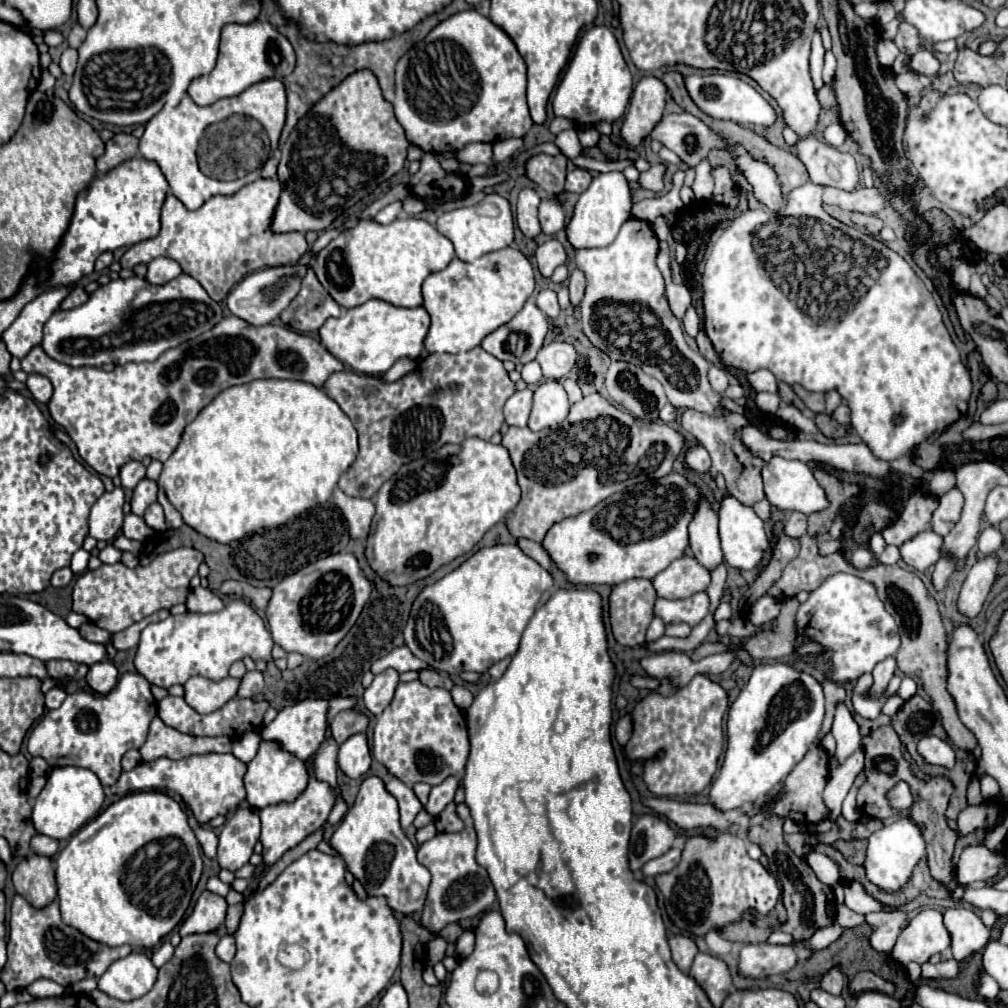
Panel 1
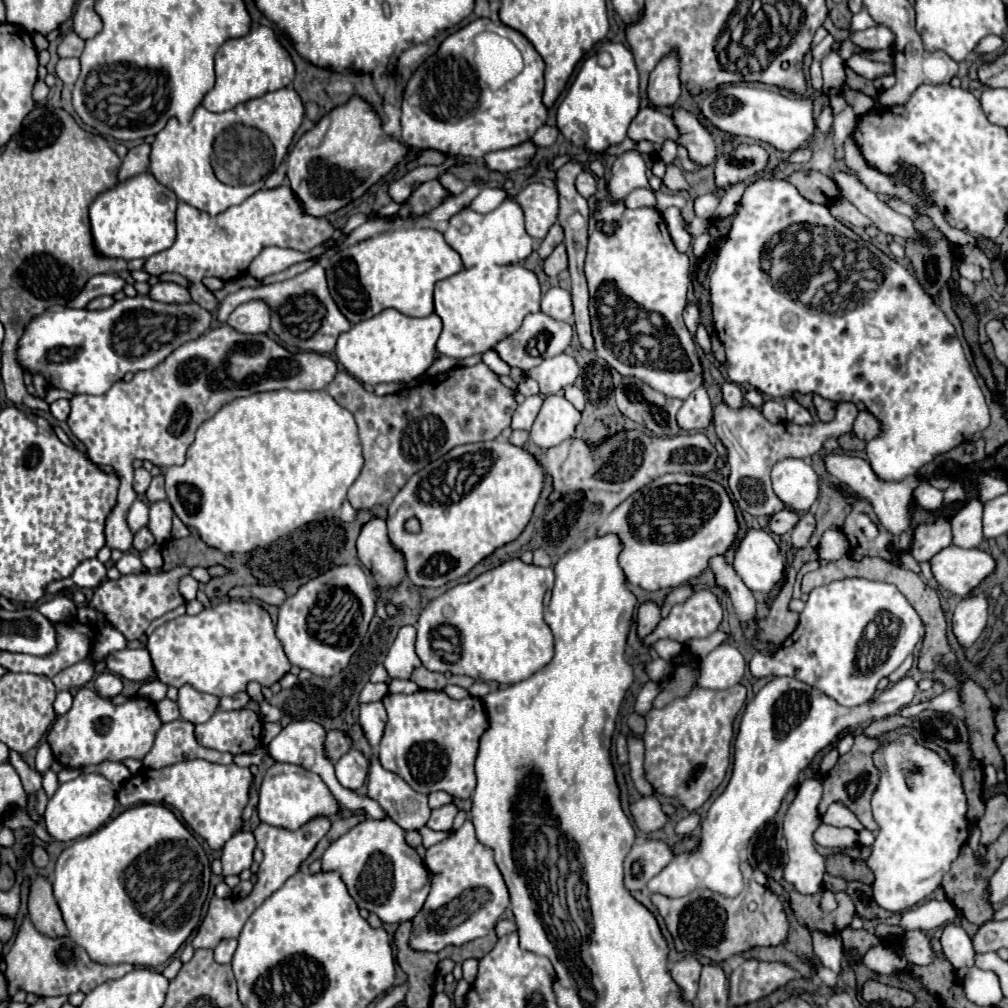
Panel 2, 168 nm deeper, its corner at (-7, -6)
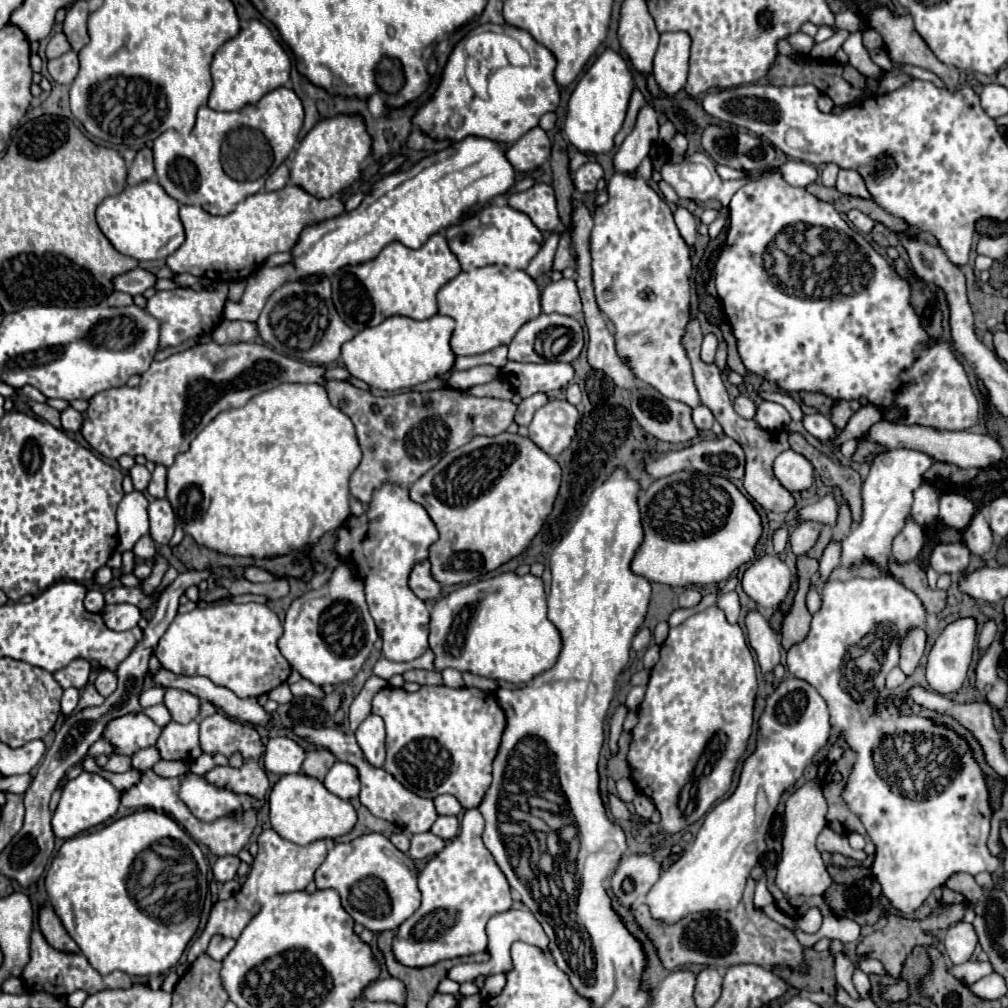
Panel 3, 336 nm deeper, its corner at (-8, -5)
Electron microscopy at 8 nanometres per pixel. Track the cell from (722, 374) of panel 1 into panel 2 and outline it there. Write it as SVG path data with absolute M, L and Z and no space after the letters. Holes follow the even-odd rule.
M726 382L726 384L722 386L722 396L724 396L724 402L726 402L730 408L742 408L742 404L744 404L742 390L740 390L734 382Z

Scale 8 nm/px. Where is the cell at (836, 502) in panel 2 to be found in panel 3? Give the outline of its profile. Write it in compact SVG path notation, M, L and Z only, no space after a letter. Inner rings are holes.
M841 503L841 505L839 505L837 523L835 523L835 525L825 525L825 527L823 527L823 531L821 531L821 535L819 535L819 539L817 539L817 543L809 549L807 555L819 559L819 557L823 555L823 549L825 549L825 545L827 545L829 541L843 541L843 539L849 535L851 525L853 525L853 521L851 521L849 507L847 507L845 503Z

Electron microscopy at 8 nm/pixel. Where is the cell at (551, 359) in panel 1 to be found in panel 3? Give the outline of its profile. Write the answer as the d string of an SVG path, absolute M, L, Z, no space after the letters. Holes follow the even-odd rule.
M507 361L507 365L501 369L501 375L515 387L521 397L529 397L533 393L559 391L573 379L575 371L571 363L563 361L541 365Z

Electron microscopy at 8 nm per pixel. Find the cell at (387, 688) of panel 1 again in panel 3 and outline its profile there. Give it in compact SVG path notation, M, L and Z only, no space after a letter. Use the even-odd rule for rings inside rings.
M369 715L357 729L357 743L363 749L363 755L375 767L381 767L385 761L385 723L379 715Z

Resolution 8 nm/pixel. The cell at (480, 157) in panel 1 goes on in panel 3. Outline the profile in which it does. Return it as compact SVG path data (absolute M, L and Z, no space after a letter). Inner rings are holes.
M535 127L527 135L523 135L517 143L513 143L505 155L515 171L529 171L547 161L549 147L551 141L547 133L541 127Z

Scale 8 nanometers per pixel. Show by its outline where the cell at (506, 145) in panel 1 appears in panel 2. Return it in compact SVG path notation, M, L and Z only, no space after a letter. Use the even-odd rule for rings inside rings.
M542 126L542 128L536 130L532 140L534 140L536 146L550 146L550 144L554 144L556 136L558 136L558 128L554 128L554 126Z

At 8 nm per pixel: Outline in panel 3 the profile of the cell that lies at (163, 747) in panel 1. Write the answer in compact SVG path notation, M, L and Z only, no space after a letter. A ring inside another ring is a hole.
M191 721L187 725L181 723L167 723L163 727L155 747L159 751L159 757L165 761L183 761L193 763L197 757L203 755L199 747L199 723Z

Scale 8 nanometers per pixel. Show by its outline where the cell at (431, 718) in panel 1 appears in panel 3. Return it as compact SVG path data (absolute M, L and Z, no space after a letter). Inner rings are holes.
M423 685L417 693L407 693L405 689L385 687L373 699L373 713L381 715L387 729L387 759L383 769L389 771L395 779L399 779L409 791L435 799L437 795L451 793L465 807L477 807L489 789L491 783L491 763L497 755L497 747L501 743L501 733L505 729L505 715L497 705L493 693L485 693L475 687L449 689L449 687L433 687Z

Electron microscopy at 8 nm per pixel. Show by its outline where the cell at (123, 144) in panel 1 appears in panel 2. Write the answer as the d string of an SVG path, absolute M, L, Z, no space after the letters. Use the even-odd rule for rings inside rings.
M140 144L136 148L130 148L126 158L122 160L118 180L130 180L132 176L138 176L142 172L148 172L148 156L150 156L150 144Z

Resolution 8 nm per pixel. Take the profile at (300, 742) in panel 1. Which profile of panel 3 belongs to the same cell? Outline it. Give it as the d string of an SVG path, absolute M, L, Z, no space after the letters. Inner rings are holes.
M273 737L267 743L265 751L265 767L271 773L287 775L287 773L299 773L301 765L305 761L307 753L305 749L291 737Z

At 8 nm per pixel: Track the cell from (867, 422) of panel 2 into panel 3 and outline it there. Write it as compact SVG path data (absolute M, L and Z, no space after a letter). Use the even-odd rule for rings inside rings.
M879 421L875 423L869 431L867 437L887 449L895 447L909 447L917 451L925 451L931 455L935 461L945 461L953 463L959 467L989 467L991 463L997 463L1003 459L1001 445L997 439L991 435L977 435L971 431L933 431L931 427L917 427L917 425L899 425L899 423L889 423L889 421Z

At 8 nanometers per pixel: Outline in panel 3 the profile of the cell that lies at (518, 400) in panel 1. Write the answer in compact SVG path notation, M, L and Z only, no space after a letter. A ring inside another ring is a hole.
M535 393L535 395L527 397L527 399L523 399L521 405L519 405L519 409L517 409L515 423L517 423L517 425L529 425L531 419L533 419L533 413L535 413L539 407L543 407L545 403L547 403L547 395L545 395L545 393Z

